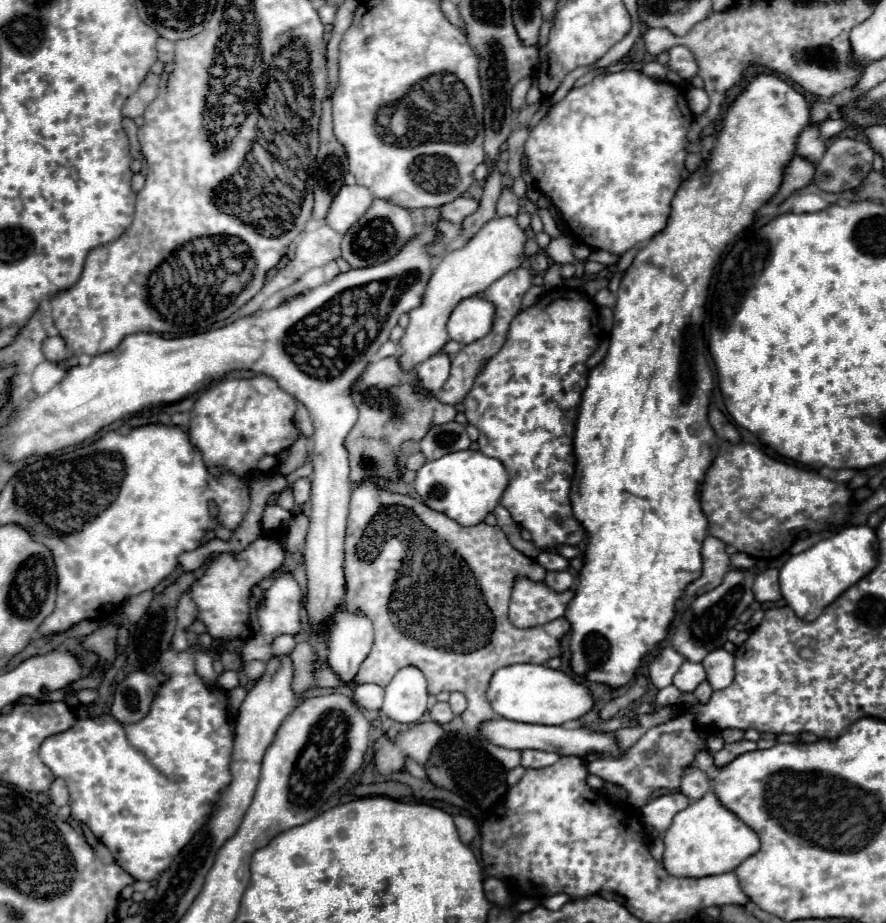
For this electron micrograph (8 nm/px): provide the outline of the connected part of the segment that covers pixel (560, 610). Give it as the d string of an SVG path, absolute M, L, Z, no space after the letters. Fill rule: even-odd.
M518 576L514 580L508 618L516 628L532 628L564 616L574 590L554 592L544 582Z

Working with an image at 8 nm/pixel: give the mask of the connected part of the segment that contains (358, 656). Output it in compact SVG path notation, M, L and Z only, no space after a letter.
M344 606L324 624L324 632L330 632L326 644L328 664L344 682L350 682L374 644L372 622Z

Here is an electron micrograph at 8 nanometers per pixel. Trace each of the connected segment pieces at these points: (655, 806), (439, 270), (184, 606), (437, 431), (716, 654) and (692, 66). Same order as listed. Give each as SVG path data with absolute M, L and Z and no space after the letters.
M664 794L642 806L642 820L654 826L658 832L666 832L672 824L672 818L684 810L690 800L684 794Z
M498 216L488 220L488 224L480 228L480 232L476 232L468 242L464 242L464 246L448 250L442 256L440 264L436 264L426 284L420 308L408 312L410 322L406 326L404 336L400 338L400 350L402 350L402 354L398 354L400 368L414 370L418 364L428 360L428 356L434 356L436 352L442 350L442 346L448 340L446 322L452 308L464 298L482 294L500 276L520 268L526 260L524 254L526 238L528 238L526 232L518 226L514 216Z
M184 594L180 598L176 612L178 612L178 626L180 628L188 628L196 620L196 616L198 616L198 608L196 608L194 600L188 594Z
M448 422L442 426L432 426L428 434L420 440L420 452L426 460L438 460L450 452L466 450L470 446L470 438L466 428L458 422Z
M716 648L708 652L708 656L702 660L702 666L706 670L706 680L714 690L722 690L732 684L734 680L734 656L726 652L724 648Z
M676 46L676 48L670 48L670 62L668 62L670 70L674 70L676 74L680 74L684 78L684 82L690 84L690 80L698 74L698 68L696 68L696 58L692 54L690 48L686 46Z

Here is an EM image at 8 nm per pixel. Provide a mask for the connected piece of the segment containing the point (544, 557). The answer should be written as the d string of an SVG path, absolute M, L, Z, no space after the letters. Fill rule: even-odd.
M542 550L536 556L536 562L544 566L546 570L566 570L568 568L568 560L562 558L556 550Z

